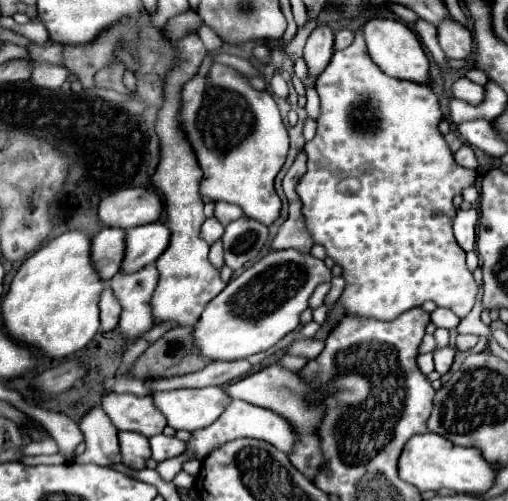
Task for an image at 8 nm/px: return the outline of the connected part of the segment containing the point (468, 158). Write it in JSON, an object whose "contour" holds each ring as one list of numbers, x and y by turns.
{"contour":[[467,144,461,146,461,148,455,152,455,162,457,162,459,166,463,166,463,168,477,168,477,166,479,166,473,150,471,150]]}

